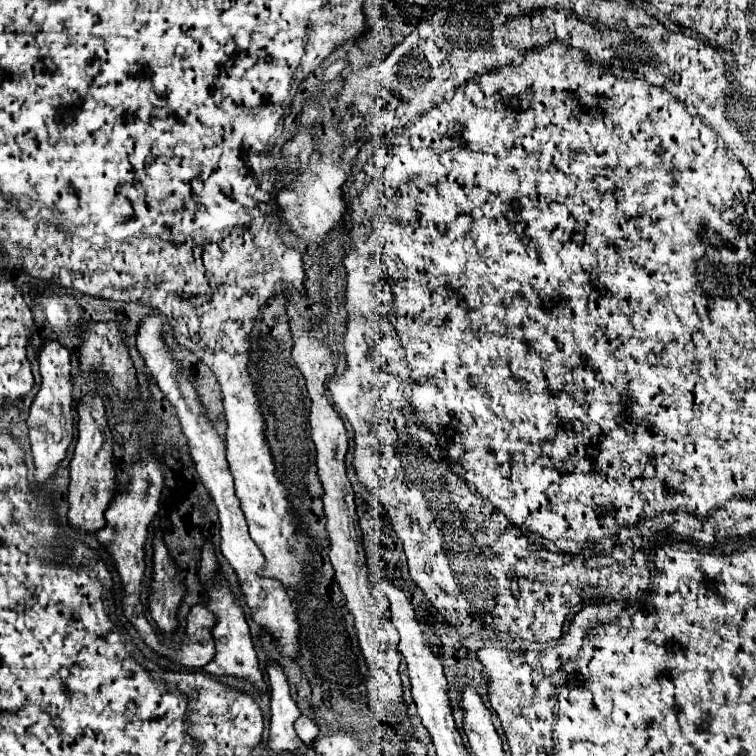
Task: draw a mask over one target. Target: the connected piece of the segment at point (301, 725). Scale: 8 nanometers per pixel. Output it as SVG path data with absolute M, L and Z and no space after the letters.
M301 715L295 722L294 728L299 739L301 739L307 747L313 747L313 743L315 743L317 737L319 737L319 729L309 721L309 718Z

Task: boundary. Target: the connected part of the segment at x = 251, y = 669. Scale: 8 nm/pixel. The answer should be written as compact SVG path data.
M225 581L221 585L215 585L209 591L207 607L217 617L217 625L213 629L213 639L215 639L217 653L215 653L213 663L205 665L205 671L209 675L217 675L217 677L221 677L221 675L239 677L239 679L247 681L249 685L253 685L259 693L265 693L267 685L263 681L263 673L261 673L261 667L259 667L259 661L257 661L257 655L255 655L255 649L253 649L253 641L251 641L251 635L249 635L249 625L247 625L247 621L243 617L243 611L239 609L239 605L235 605L235 597L231 595Z

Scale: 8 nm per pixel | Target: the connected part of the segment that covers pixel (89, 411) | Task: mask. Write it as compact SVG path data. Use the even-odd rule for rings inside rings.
M87 395L77 405L79 415L79 437L75 445L75 455L71 459L71 483L69 483L69 525L83 529L85 533L95 533L103 529L105 511L109 507L113 489L115 489L115 467L113 467L113 435L107 425L107 413L103 399L97 395Z

